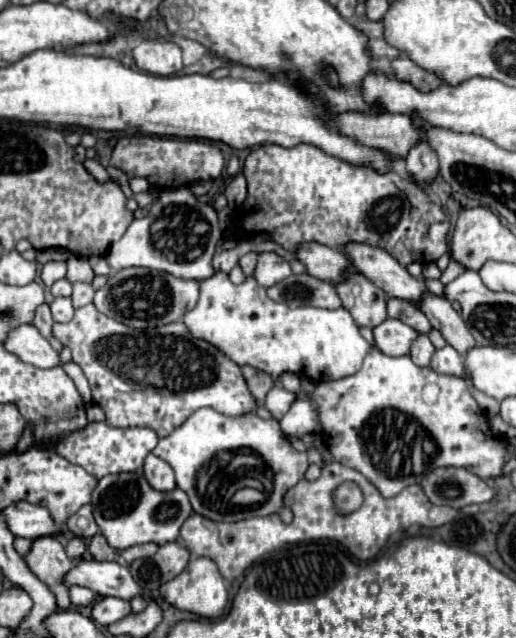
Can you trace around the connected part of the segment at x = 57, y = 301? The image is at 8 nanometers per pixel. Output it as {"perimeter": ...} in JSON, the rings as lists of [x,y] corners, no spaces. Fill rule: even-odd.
{"perimeter":[[[54,298],[50,308],[52,308],[52,316],[56,322],[70,322],[74,316],[74,306],[70,298]]]}

